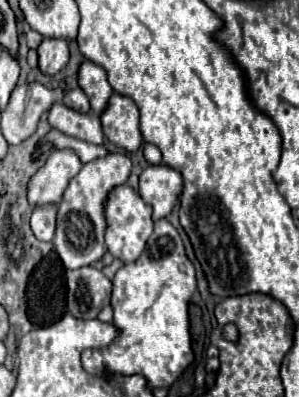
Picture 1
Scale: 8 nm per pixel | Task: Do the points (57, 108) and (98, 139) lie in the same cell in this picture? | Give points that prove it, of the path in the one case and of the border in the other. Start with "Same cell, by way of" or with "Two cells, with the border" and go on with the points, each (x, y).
Same cell, by way of (86, 124)

